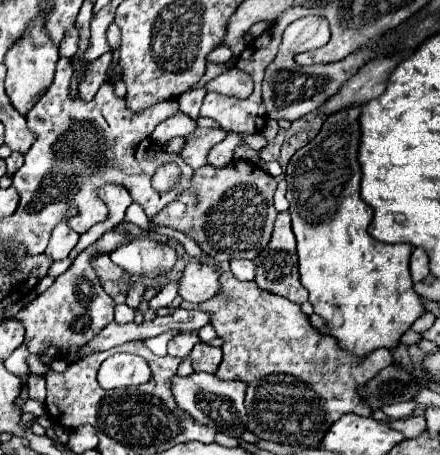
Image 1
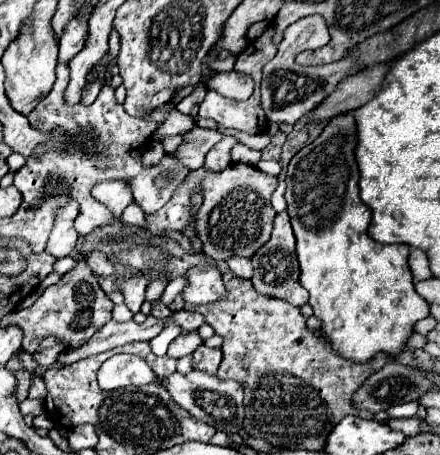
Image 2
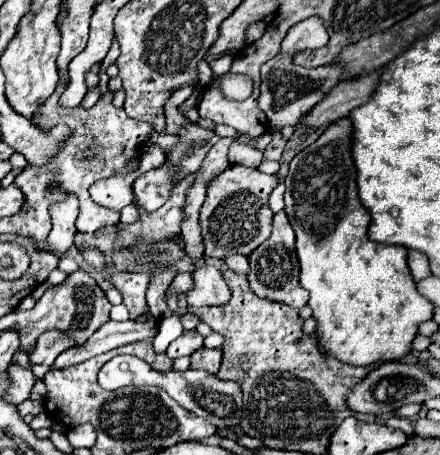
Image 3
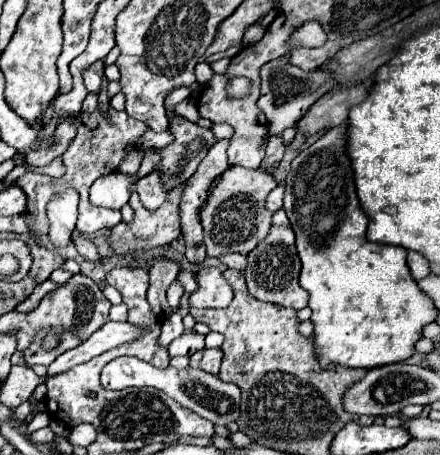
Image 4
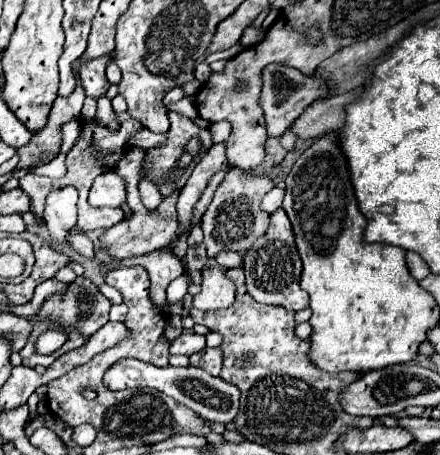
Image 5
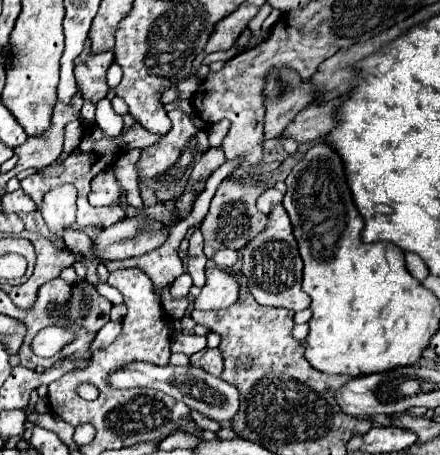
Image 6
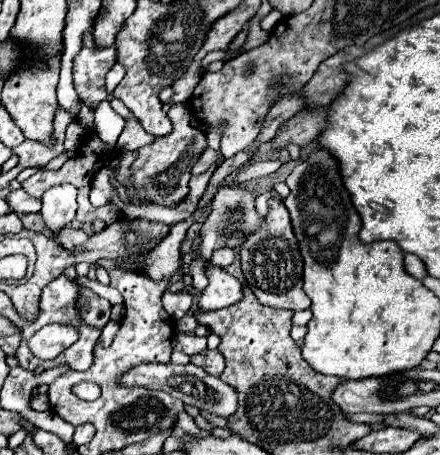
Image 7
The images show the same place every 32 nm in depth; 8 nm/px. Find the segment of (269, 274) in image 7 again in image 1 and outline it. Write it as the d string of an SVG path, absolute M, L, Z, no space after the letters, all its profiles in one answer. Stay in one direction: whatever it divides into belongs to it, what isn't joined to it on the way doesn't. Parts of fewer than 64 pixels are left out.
M280 212L276 218L276 226L272 232L272 242L264 248L264 252L254 260L256 264L256 284L268 292L286 296L288 300L302 304L308 300L308 290L300 284L298 276L298 258L296 258L296 238L292 232L290 212Z

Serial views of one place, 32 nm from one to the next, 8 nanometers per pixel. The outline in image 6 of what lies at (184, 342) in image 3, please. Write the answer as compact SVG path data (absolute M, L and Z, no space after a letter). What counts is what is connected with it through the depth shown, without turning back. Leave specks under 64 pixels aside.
M180 332L178 336L172 338L172 352L180 352L186 356L192 356L196 352L200 352L202 348L206 348L206 336L196 336L190 332Z

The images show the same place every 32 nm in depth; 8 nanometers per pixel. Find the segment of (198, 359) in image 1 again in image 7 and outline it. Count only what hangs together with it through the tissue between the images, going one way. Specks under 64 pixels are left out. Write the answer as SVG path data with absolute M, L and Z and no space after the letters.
M204 350L200 354L194 354L192 356L192 364L194 366L200 366L204 368L208 374L212 376L220 376L222 370L224 370L224 358L220 354L220 350Z

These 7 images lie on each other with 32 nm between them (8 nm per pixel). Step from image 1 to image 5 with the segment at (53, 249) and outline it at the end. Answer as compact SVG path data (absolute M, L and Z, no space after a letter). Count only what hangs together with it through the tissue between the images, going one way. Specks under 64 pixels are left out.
M62 188L48 196L44 208L44 220L50 232L52 244L68 244L68 234L76 226L76 188Z

